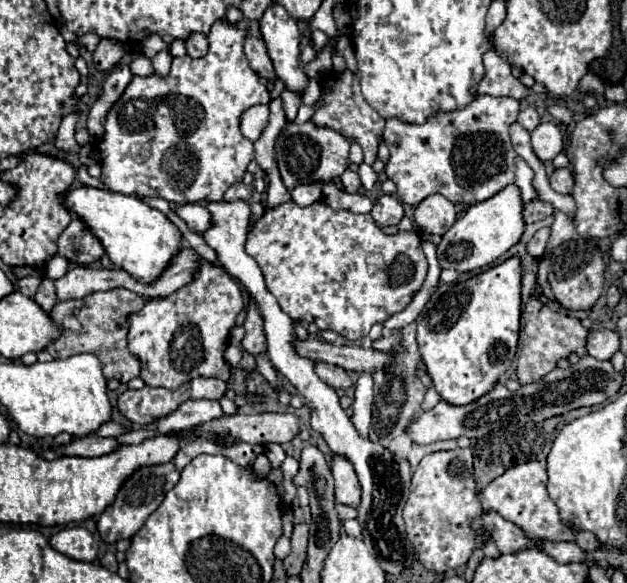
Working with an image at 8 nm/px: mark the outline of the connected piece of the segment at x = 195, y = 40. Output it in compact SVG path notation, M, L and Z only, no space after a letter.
M193 32L187 40L185 40L185 46L187 46L187 54L193 56L193 58L199 58L199 56L205 56L207 54L207 36L201 34L201 32Z

